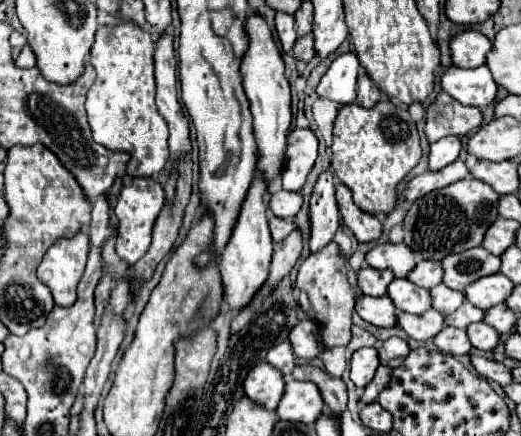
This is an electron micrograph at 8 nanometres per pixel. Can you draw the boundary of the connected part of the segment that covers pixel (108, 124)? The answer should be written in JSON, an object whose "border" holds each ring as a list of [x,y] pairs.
{"border":[[[131,22],[119,26],[101,26],[91,48],[91,64],[97,72],[95,84],[87,92],[87,116],[95,142],[115,152],[127,152],[127,174],[157,176],[165,170],[169,158],[167,124],[155,108],[155,76],[153,76],[155,42],[151,36]]]}

